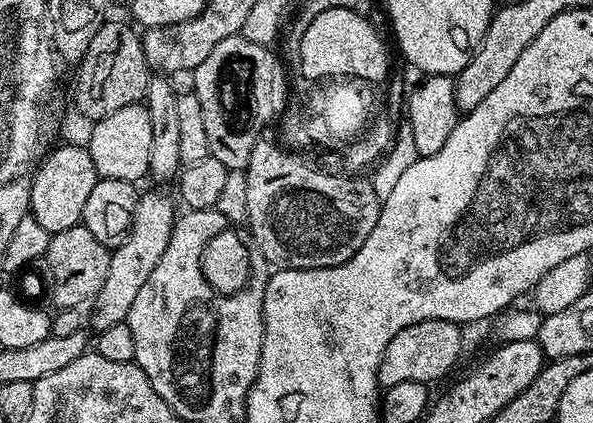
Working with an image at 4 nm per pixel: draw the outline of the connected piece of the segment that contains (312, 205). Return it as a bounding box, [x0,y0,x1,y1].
[246,132,381,270]

